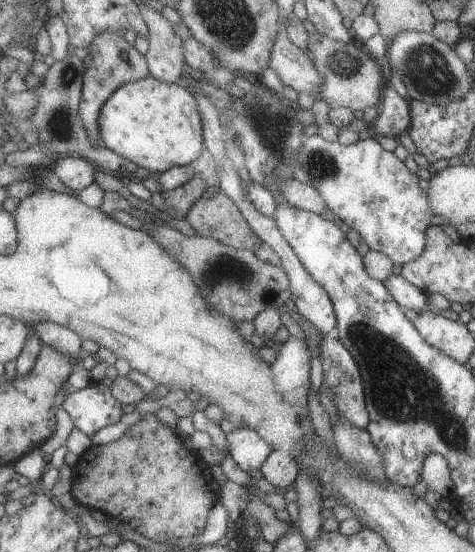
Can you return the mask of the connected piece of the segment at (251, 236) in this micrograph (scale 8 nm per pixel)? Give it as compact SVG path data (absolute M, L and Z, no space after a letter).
M218 186L207 187L188 211L185 211L183 218L194 229L196 235L211 237L225 246L252 252L257 243L262 242L255 233L251 232L236 204Z

